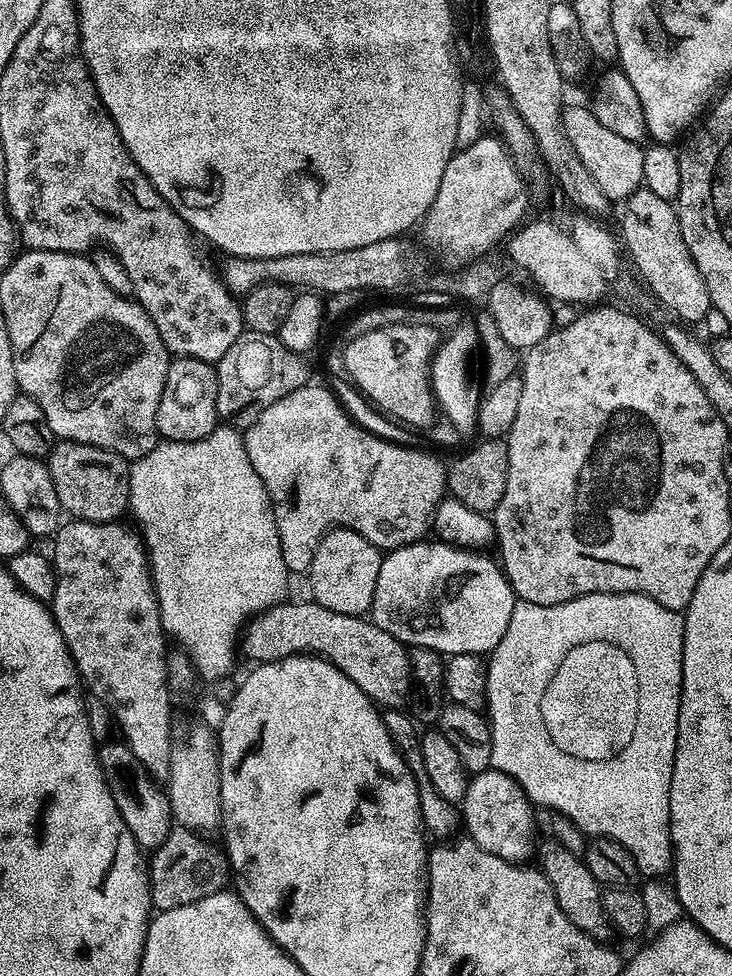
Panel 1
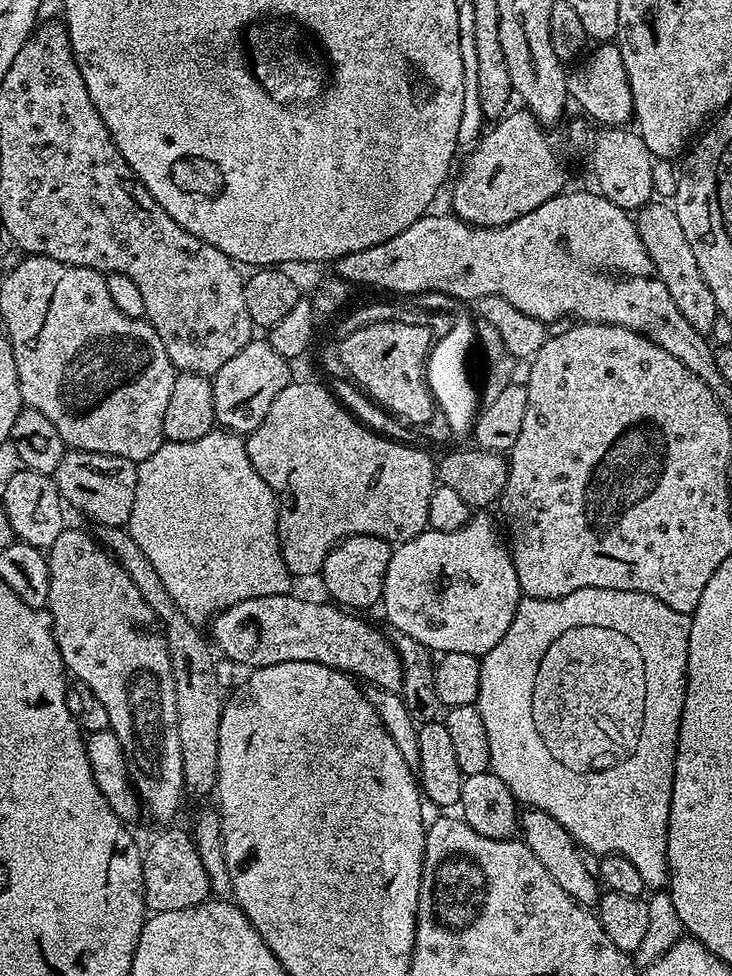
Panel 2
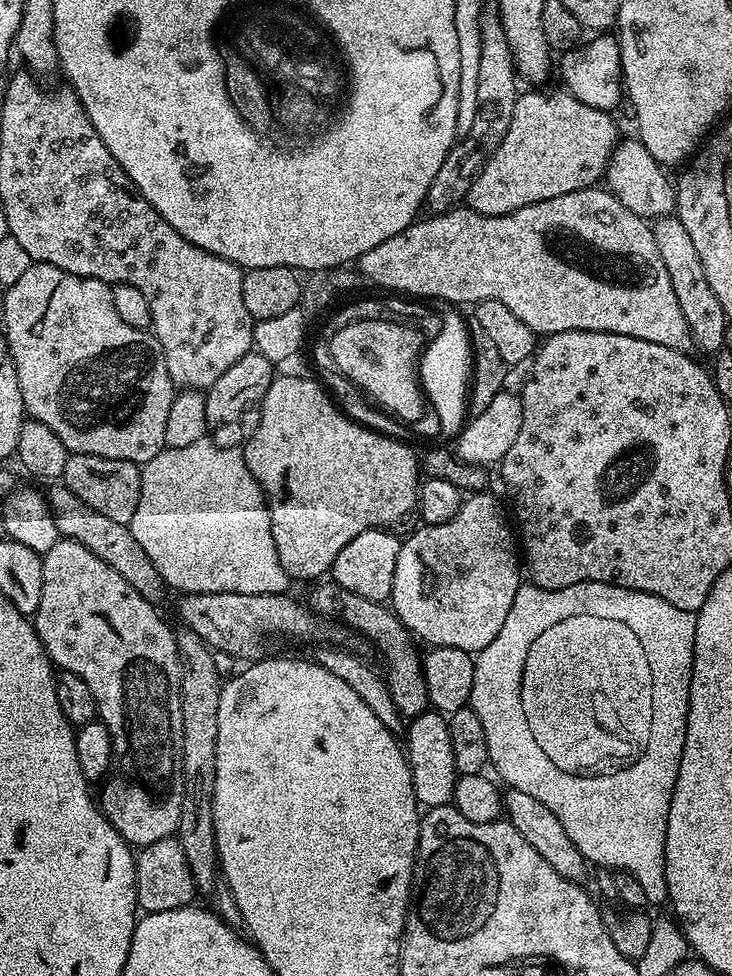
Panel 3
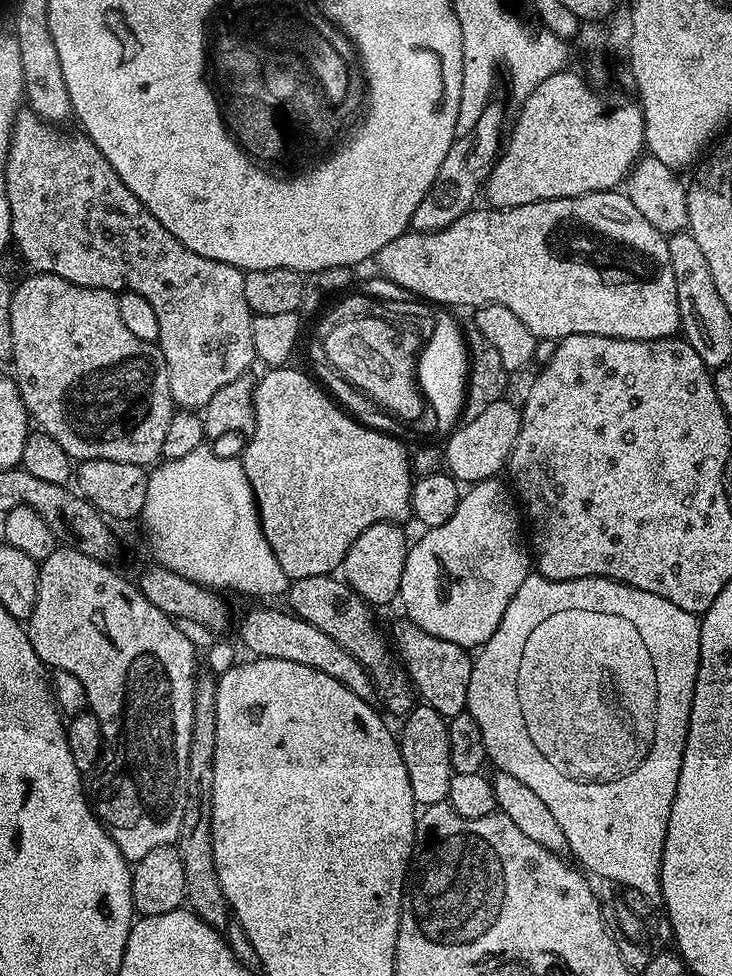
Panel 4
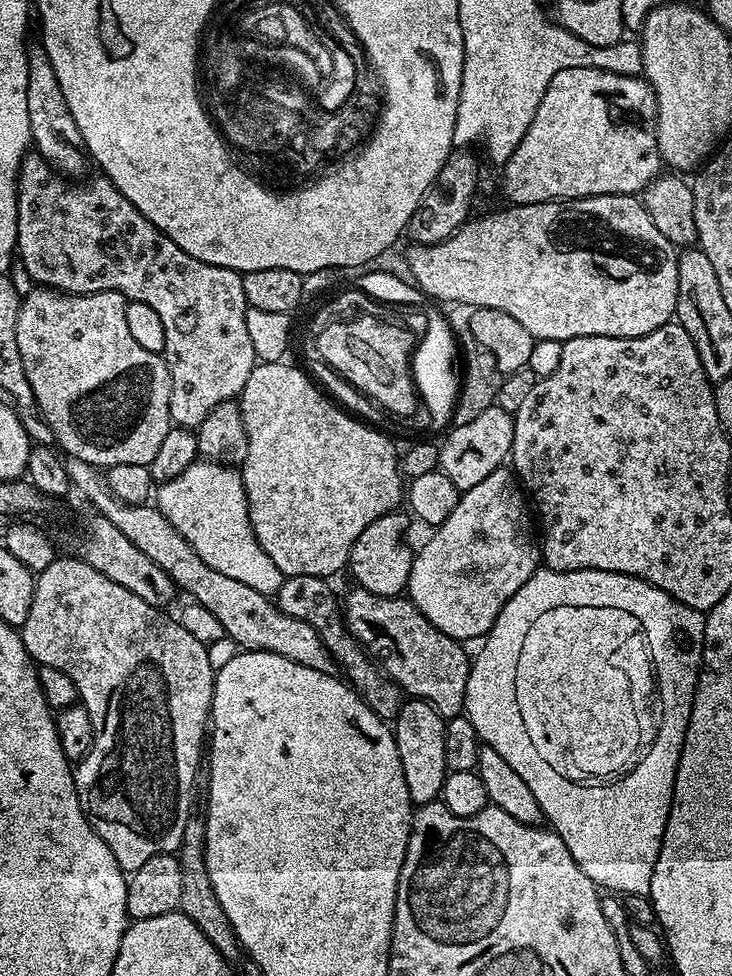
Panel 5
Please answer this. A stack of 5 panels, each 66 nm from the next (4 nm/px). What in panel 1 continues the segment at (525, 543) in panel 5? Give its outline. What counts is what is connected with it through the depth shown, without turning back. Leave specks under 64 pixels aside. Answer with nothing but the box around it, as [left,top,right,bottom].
[370,538,518,654]

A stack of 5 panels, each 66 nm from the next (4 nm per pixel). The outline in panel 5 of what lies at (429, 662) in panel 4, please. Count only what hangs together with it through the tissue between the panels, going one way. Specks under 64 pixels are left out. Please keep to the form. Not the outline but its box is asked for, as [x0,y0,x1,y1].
[342,586,470,717]

